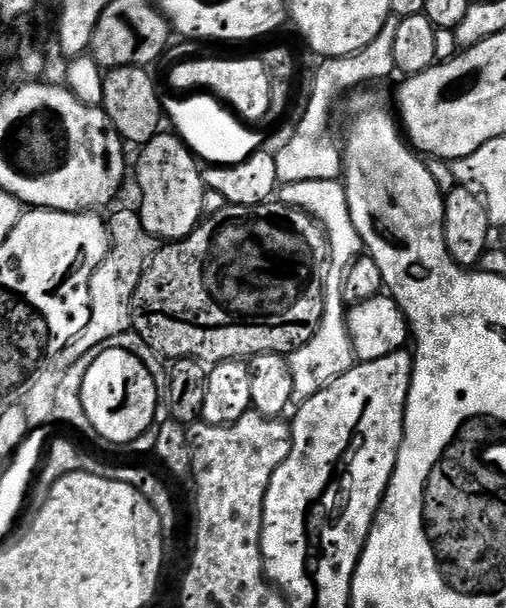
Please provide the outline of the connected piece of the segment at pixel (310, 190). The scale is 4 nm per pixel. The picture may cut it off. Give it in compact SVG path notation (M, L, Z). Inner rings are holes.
M340 180L303 181L282 184L278 188L278 202L287 207L297 207L320 224L329 243L329 261L324 275L324 311L319 329L307 345L295 349L288 356L292 381L292 404L300 405L315 397L326 383L343 377L355 366L355 356L345 301L345 277L350 265L364 252L364 243L351 221L350 206L347 205L345 186Z

